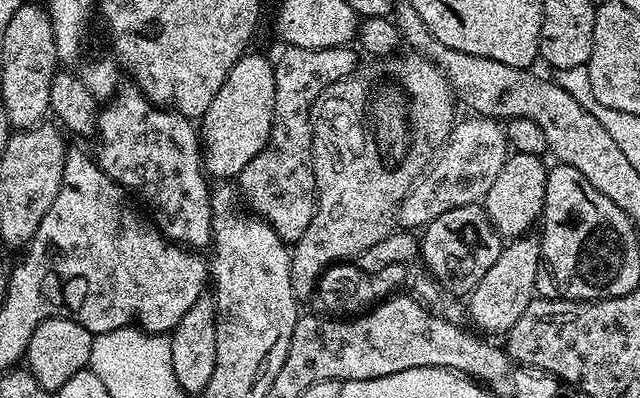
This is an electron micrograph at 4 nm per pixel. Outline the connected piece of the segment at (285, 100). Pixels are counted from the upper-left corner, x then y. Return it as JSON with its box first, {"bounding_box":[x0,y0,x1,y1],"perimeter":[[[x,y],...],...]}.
{"bounding_box":[239,45,359,241],"perimeter":[[[349,45],[344,47],[332,47],[331,49],[299,49],[298,47],[286,46],[284,48],[285,52],[283,52],[278,59],[275,59],[275,66],[273,68],[273,72],[275,73],[275,105],[273,106],[273,128],[271,129],[271,137],[269,138],[269,144],[264,147],[258,155],[251,157],[251,161],[247,161],[247,165],[241,171],[239,176],[239,191],[243,199],[249,202],[248,210],[252,212],[252,214],[264,219],[266,223],[272,225],[280,239],[293,241],[296,240],[299,234],[299,223],[297,227],[297,170],[299,170],[304,163],[306,166],[307,156],[313,149],[313,127],[309,123],[309,111],[312,109],[314,101],[318,99],[331,84],[338,83],[339,80],[347,78],[348,75],[352,75],[353,72],[357,70],[359,66],[359,60],[357,60],[358,52],[356,50],[353,52],[353,49],[354,48]]]}

